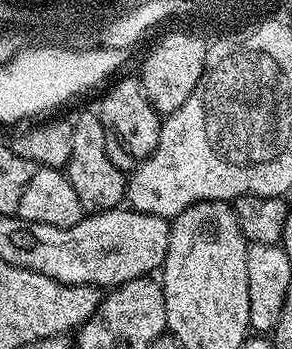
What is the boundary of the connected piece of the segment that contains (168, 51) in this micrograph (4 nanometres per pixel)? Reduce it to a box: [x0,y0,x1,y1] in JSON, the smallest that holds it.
[138,31,208,116]

